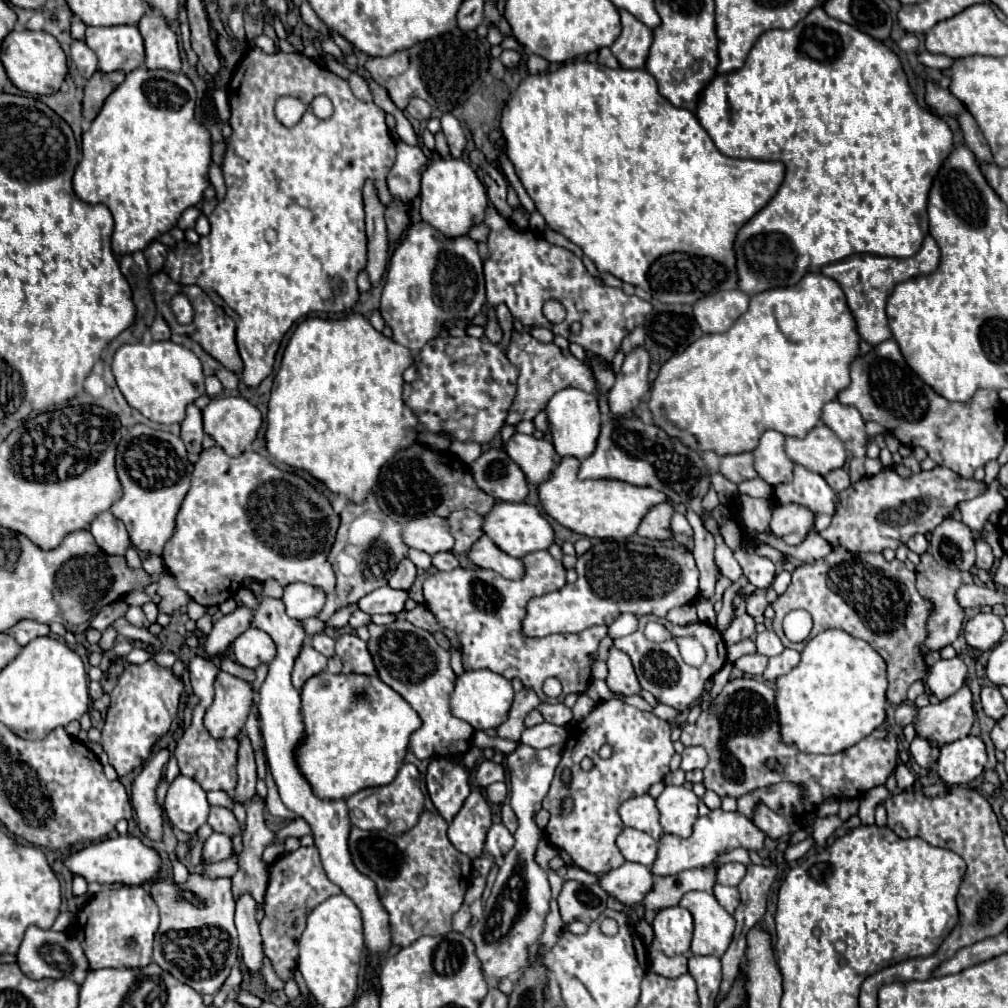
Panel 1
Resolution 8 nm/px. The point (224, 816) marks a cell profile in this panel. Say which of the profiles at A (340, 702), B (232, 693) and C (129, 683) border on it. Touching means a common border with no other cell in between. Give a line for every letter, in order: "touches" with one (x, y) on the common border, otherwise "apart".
A: apart
B: apart
C: apart

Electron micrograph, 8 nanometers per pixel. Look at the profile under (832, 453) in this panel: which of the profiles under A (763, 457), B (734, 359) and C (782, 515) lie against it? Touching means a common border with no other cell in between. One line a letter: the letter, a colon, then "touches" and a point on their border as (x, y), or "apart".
A: touches (786, 453)
B: touches (804, 435)
C: apart

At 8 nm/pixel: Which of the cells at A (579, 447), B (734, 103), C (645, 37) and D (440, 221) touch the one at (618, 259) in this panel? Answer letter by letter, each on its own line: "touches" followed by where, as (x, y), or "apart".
A: apart
B: touches (741, 158)
C: touches (631, 68)
D: apart

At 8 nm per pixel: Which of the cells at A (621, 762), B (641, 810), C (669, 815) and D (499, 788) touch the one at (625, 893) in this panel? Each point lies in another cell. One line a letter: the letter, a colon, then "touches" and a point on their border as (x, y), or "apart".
A: touches (612, 869)
B: apart
C: apart
D: apart

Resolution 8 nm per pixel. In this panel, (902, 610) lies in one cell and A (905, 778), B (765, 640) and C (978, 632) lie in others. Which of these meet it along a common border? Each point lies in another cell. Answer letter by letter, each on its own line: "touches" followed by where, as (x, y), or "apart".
A: apart
B: touches (778, 636)
C: apart

